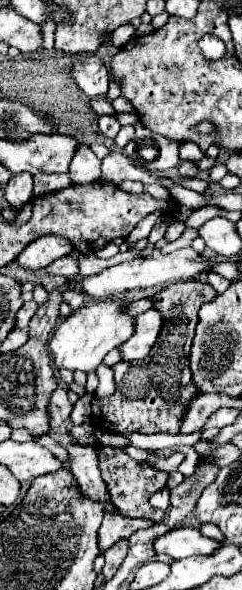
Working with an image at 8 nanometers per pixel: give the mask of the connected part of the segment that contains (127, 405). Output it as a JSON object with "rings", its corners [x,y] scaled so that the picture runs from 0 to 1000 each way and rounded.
{"rings":[[[752,476],[711,480],[686,490],[653,493],[628,510],[636,520],[669,531],[678,551],[636,581],[620,602],[570,615],[488,615],[463,622],[479,642],[471,669],[430,680],[380,680],[380,717],[397,724],[430,724],[430,731],[463,734],[690,734],[731,736],[744,710],[769,693],[769,683],[818,669],[793,653],[777,602],[802,571],[802,554],[818,547],[818,524],[835,514],[876,510],[901,497],[826,476]]]}

